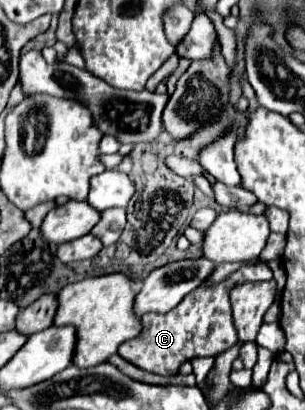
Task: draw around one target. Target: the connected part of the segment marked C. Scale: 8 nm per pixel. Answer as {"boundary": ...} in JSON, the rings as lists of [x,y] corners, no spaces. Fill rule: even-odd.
{"boundary":[[[259,263],[259,265],[241,267],[239,271],[231,273],[225,281],[217,285],[201,285],[195,291],[191,291],[191,295],[187,295],[169,313],[143,315],[141,317],[143,331],[139,339],[131,339],[123,343],[117,353],[129,363],[133,363],[135,367],[157,375],[177,375],[179,367],[185,361],[191,361],[195,357],[217,357],[239,341],[233,325],[233,315],[231,315],[229,291],[239,283],[269,281],[269,279],[273,279],[271,269],[265,263]]]}

